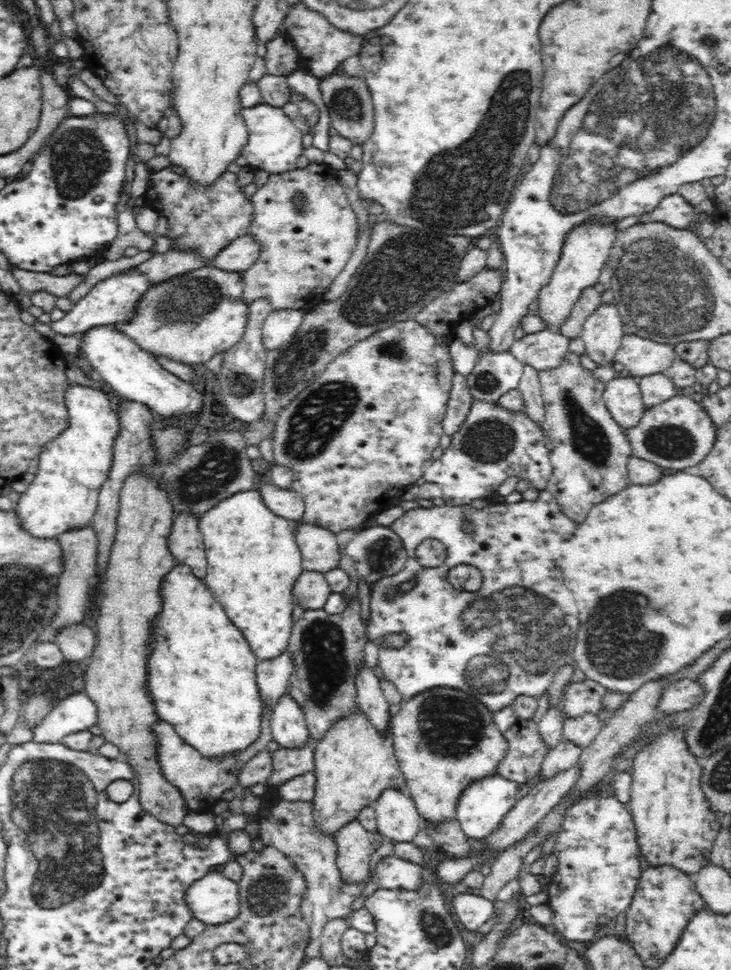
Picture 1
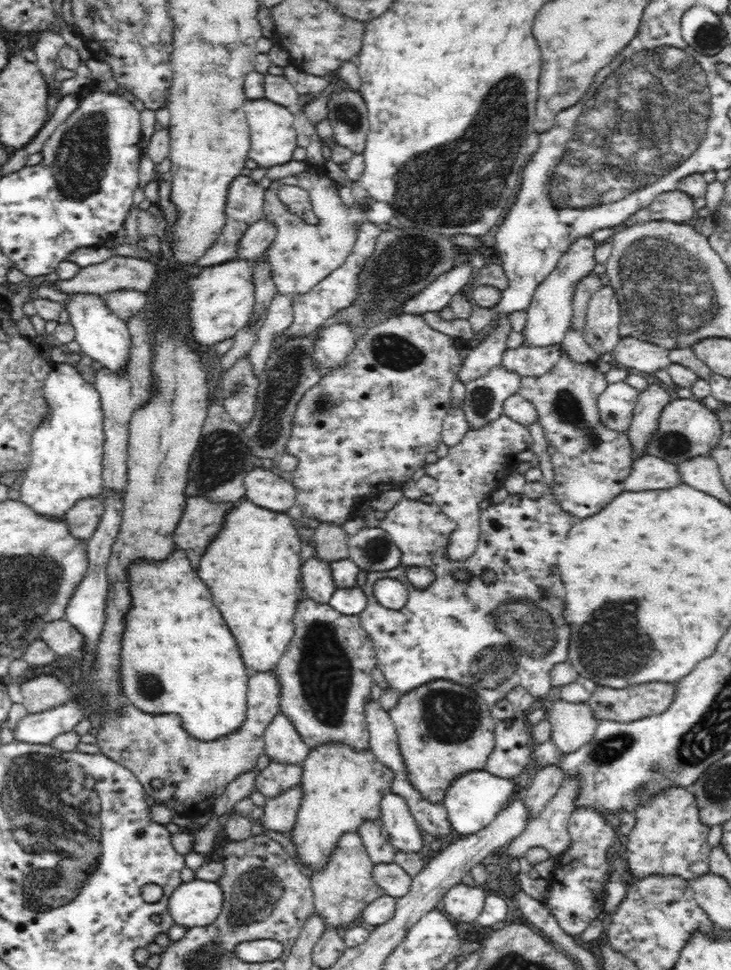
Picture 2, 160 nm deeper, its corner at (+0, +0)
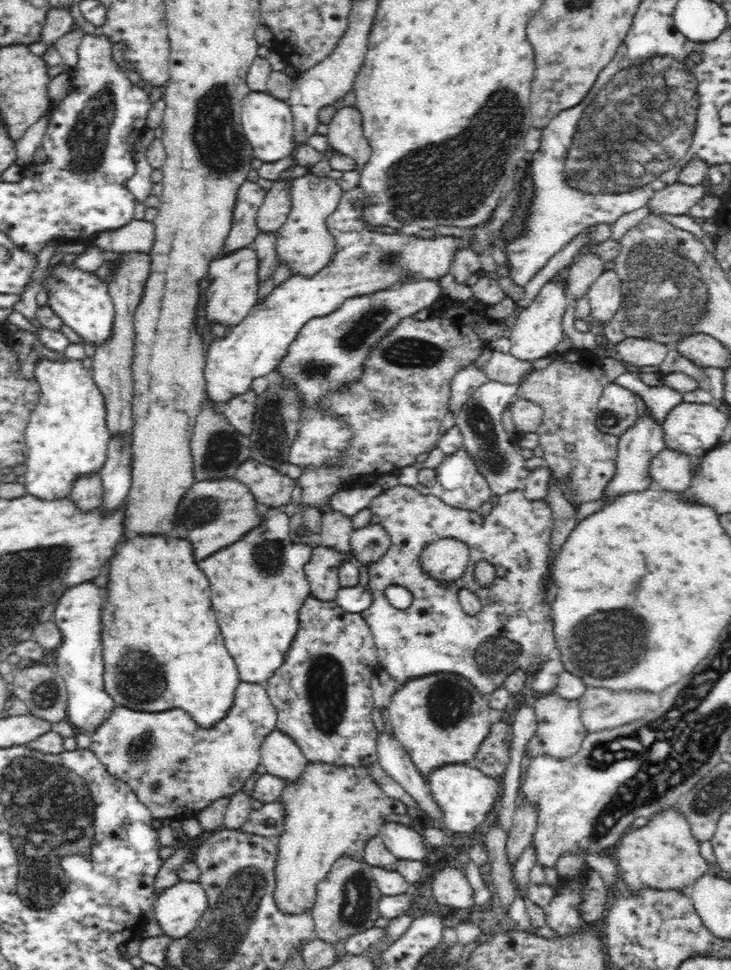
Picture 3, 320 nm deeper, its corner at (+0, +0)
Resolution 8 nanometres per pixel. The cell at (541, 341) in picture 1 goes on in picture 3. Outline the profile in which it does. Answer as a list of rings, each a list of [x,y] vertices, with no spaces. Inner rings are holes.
[[[494,351],[485,365],[488,380],[497,380],[502,384],[518,384],[535,360],[518,360],[515,356]]]

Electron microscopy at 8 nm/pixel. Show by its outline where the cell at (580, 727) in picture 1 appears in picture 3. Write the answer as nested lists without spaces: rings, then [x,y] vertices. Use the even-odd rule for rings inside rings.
[[[553,692],[537,695],[534,702],[537,729],[525,746],[525,754],[530,758],[551,756],[552,758],[570,758],[579,751],[582,740],[588,734],[581,719],[578,700],[567,700]]]

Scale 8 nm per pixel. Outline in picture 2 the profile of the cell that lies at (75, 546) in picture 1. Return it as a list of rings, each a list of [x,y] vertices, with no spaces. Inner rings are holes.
[[[101,497],[80,499],[65,514],[68,529],[74,537],[86,541],[91,539],[104,512]]]

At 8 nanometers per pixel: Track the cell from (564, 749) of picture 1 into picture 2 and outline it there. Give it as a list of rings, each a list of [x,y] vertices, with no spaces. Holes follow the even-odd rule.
[[[553,764],[542,766],[542,768],[534,767],[529,787],[518,790],[519,798],[525,804],[530,819],[536,818],[550,799],[556,796],[564,778],[563,768]]]

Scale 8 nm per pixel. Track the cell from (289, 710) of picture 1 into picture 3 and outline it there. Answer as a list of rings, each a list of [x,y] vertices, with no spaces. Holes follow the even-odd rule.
[[[274,729],[262,742],[261,746],[261,764],[264,764],[268,773],[277,776],[282,780],[291,781],[298,780],[302,774],[302,770],[309,763],[309,760],[302,754],[301,748],[281,730]]]

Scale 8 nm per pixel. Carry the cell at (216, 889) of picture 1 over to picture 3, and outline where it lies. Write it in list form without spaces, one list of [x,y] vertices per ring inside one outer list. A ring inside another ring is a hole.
[[[182,880],[157,896],[153,913],[163,934],[174,940],[188,936],[196,928],[207,904],[207,894],[200,883]]]

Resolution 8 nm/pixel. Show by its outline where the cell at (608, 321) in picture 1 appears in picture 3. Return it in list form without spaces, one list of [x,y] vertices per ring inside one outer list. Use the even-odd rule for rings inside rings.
[[[605,270],[592,286],[587,296],[590,303],[591,316],[602,328],[612,320],[622,300],[622,281],[616,270]]]

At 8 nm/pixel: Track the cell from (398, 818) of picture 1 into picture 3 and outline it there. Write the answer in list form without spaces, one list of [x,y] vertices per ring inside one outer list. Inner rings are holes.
[[[398,822],[386,823],[378,836],[398,860],[422,861],[428,852],[424,837]]]

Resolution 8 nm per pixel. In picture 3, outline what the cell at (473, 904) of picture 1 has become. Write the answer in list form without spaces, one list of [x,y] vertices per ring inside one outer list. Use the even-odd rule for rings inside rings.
[[[445,866],[428,879],[428,882],[436,905],[465,909],[476,904],[474,890],[460,869]]]

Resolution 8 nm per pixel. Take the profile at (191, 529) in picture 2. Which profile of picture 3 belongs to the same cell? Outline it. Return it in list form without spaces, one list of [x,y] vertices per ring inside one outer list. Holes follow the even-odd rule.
[[[236,478],[196,481],[181,498],[174,533],[192,542],[194,558],[200,562],[262,524],[262,511],[266,508],[258,504],[250,489]],[[190,526],[194,526],[194,530]]]

